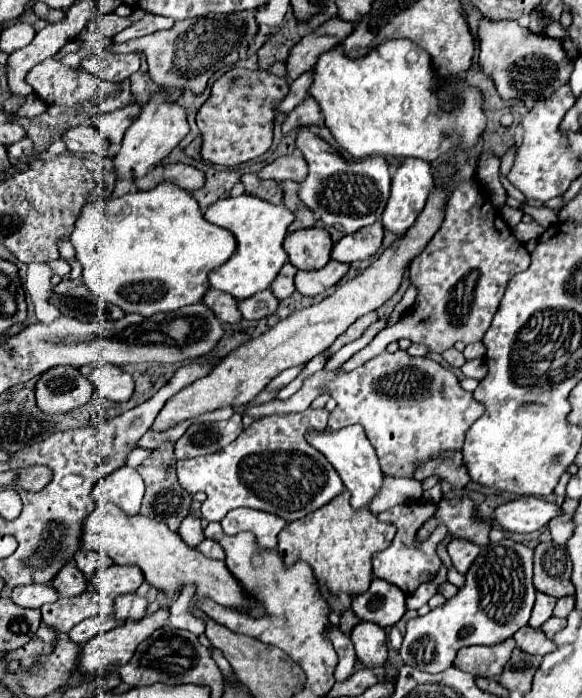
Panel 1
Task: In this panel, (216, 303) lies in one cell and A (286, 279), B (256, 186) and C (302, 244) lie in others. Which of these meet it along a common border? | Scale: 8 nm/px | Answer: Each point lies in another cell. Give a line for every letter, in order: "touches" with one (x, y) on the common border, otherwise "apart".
A: apart
B: apart
C: apart

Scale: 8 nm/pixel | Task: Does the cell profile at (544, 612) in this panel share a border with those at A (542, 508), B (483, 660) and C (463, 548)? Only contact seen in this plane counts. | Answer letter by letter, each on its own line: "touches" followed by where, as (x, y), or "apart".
A: apart
B: apart
C: apart

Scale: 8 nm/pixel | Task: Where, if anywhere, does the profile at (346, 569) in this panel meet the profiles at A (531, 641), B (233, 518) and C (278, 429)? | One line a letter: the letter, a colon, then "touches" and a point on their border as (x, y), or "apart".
A: apart
B: touches (279, 533)
C: touches (317, 508)

